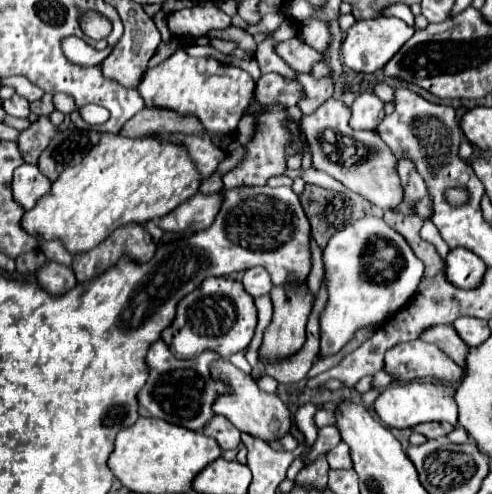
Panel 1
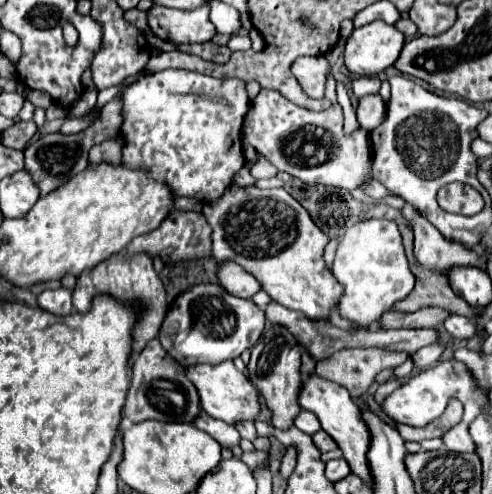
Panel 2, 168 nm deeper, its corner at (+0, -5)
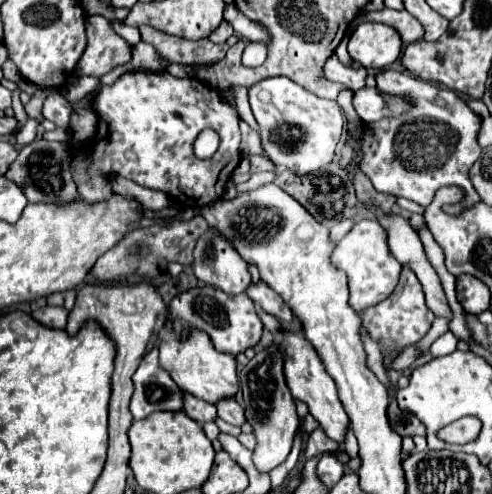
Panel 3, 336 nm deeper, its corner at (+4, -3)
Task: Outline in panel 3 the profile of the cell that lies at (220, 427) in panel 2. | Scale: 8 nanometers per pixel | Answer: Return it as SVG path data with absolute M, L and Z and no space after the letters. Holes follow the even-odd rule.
M184 395L184 409L186 409L186 415L198 423L214 423L216 421L216 407L214 405L208 405L206 401L200 401L192 395Z

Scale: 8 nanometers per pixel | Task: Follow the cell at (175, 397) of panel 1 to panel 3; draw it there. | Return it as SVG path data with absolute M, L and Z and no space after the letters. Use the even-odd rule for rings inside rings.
M158 345L144 355L134 377L130 413L144 419L154 411L184 411L184 393L158 363Z

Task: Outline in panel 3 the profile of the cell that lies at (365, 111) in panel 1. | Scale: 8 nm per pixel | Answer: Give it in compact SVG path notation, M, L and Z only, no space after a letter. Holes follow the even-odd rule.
M364 87L354 93L354 109L364 123L374 123L374 121L380 121L382 117L404 113L406 103L390 95L384 95L378 89Z

